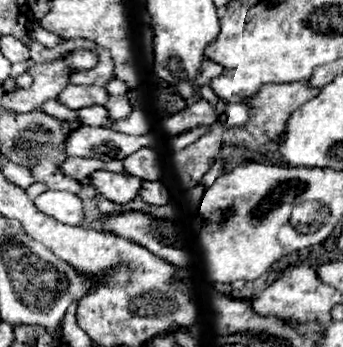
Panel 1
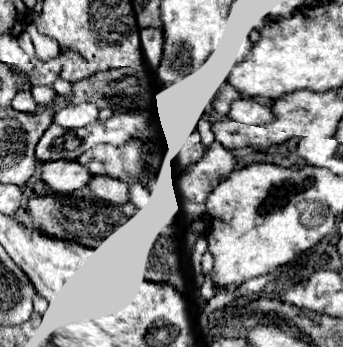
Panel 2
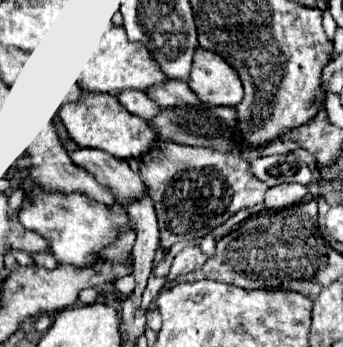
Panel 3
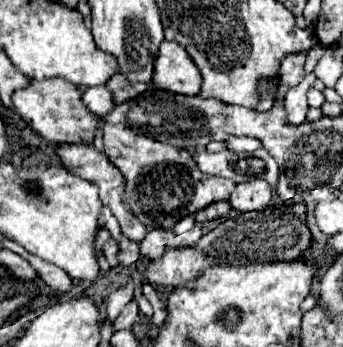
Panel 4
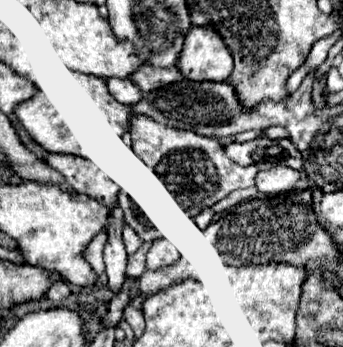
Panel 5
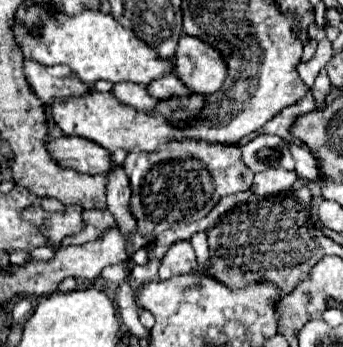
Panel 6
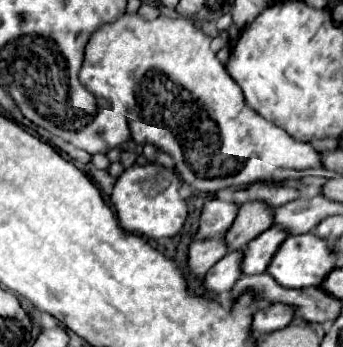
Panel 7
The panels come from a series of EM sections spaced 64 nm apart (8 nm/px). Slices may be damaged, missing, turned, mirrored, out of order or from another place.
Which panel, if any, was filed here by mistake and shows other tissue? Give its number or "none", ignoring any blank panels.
7

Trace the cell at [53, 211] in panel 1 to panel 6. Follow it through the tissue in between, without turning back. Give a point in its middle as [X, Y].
[332, 215]

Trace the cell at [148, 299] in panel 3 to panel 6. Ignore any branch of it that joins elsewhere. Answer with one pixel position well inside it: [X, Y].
[141, 274]

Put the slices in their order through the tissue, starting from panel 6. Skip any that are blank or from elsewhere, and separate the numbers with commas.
6, 3, 5, 4, 2, 1

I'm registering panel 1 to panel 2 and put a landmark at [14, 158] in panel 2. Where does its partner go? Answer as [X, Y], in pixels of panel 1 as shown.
[53, 162]

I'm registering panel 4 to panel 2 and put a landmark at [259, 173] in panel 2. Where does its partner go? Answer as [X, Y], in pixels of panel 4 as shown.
[52, 164]

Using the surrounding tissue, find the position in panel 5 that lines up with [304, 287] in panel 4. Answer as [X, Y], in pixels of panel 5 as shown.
[301, 282]

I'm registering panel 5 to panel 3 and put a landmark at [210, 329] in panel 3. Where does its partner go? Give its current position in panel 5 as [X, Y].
[196, 333]

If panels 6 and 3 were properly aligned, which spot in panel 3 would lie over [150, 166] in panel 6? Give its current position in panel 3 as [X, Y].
[170, 179]

